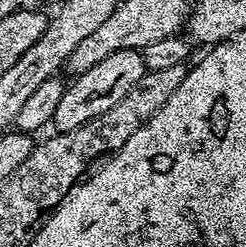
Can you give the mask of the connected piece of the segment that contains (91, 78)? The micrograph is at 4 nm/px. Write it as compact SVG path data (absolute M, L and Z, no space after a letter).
M140 49L117 50L117 54L109 54L109 58L97 62L97 66L85 70L85 74L74 77L70 81L71 84L68 83L64 87L61 102L53 117L54 131L72 132L77 130L77 126L85 126L85 122L97 118L97 114L105 114L105 110L117 106L117 102L121 102L121 98L125 98L125 94L129 94L129 90L133 90L137 82L141 82L147 71Z

